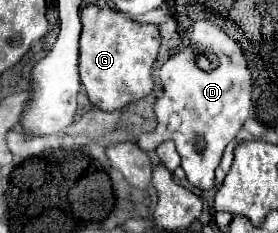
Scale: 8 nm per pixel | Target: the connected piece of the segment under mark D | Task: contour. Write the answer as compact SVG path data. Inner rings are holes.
M198 22L200 38L192 38L188 50L172 54L160 68L164 94L156 100L154 112L158 128L152 134L142 134L138 146L152 152L160 142L172 140L182 156L182 168L192 186L200 190L214 188L214 170L220 164L224 148L236 138L252 108L252 80L238 44L208 22ZM210 56L218 62L214 70L198 68L198 58Z

